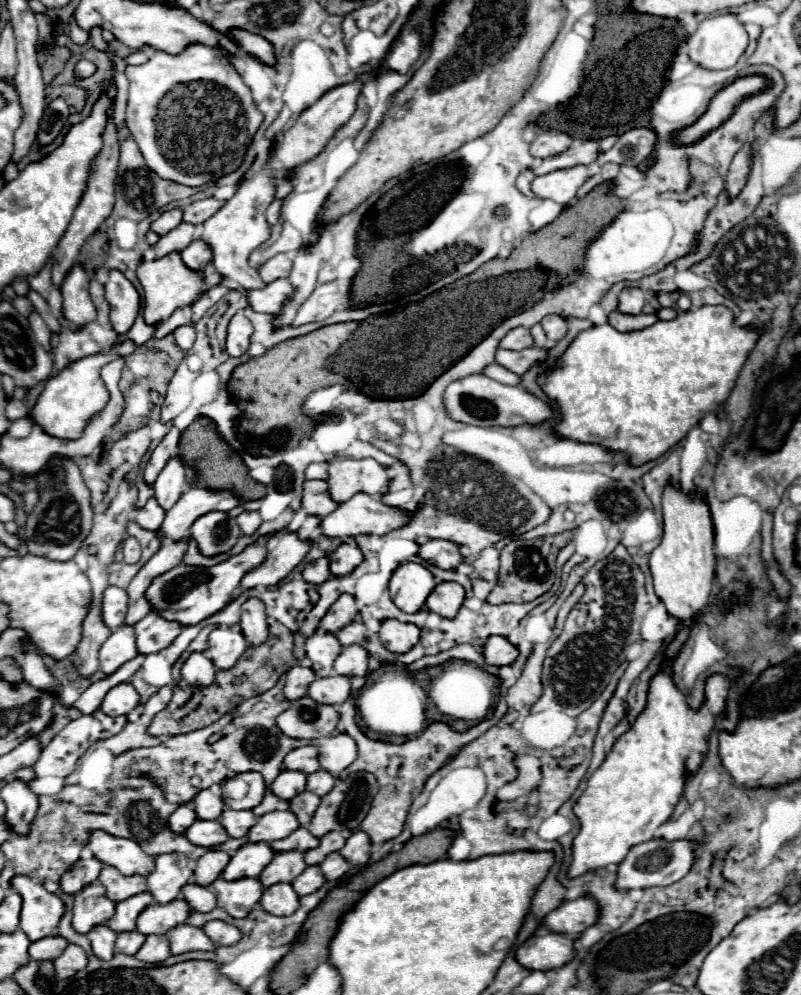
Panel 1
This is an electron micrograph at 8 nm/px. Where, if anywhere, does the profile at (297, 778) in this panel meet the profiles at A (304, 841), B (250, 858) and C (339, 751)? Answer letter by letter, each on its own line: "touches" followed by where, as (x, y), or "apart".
A: apart
B: apart
C: apart

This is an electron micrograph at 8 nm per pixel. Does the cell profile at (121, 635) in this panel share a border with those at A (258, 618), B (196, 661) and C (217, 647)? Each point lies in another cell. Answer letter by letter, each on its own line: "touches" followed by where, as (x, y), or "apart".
A: apart
B: apart
C: apart

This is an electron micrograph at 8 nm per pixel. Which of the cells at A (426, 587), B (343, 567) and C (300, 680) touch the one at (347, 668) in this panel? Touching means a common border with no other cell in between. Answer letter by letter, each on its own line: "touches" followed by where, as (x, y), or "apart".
A: apart
B: apart
C: apart

